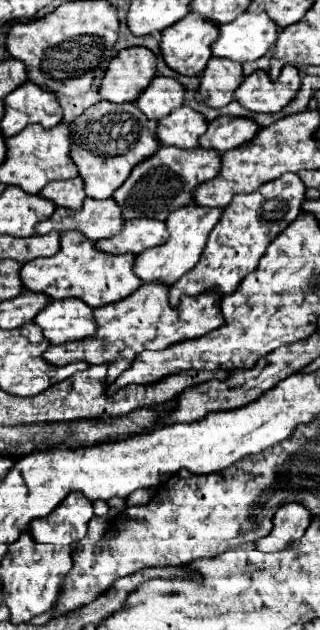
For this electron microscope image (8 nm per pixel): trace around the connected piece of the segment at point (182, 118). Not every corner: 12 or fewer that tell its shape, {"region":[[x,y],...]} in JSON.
{"region":[[190,106],[158,120],[164,146],[196,148],[208,122]]}

